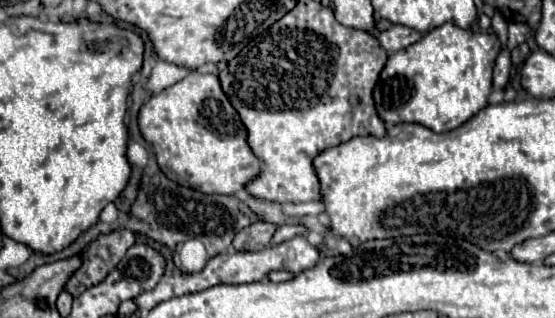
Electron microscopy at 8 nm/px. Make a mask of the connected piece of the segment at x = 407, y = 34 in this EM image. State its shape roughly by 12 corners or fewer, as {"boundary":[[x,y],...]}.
{"boundary":[[396,24],[378,34],[378,42],[394,54],[422,38],[422,32]]}

